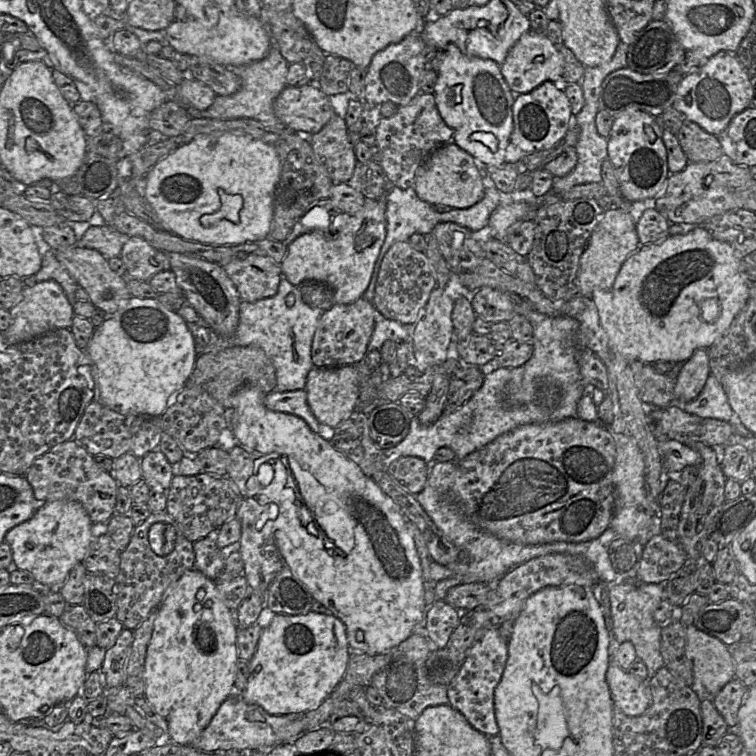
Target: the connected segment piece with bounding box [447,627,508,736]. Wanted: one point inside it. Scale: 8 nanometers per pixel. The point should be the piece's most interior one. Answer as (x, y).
(471, 692)

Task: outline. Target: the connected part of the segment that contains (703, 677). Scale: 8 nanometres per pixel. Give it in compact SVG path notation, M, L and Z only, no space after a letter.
M693 625L686 626L685 631L686 655L692 661L694 679L715 696L735 678L731 648Z

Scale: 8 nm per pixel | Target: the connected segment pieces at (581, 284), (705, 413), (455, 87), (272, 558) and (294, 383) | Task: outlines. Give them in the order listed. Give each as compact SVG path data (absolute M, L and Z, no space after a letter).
M618 208L604 211L580 257L576 278L578 294L590 298L594 290L611 289L622 264L639 245L636 222L628 210Z
M712 374L695 399L681 404L685 412L702 419L712 418L729 422L735 416L721 382Z
M449 44L444 52L434 97L439 114L453 130L452 141L485 166L501 166L511 143L512 105L519 94L509 89L500 65L492 59L467 56L455 44Z
M241 498L236 517L241 522L241 537L236 548L244 563L244 576L250 586L250 591L257 592L266 604L267 589L284 567L283 558L276 546L273 524L278 516L278 507L274 503L259 504L254 498Z
M284 276L280 280L277 293L256 302L241 301L239 324L230 336L221 336L195 311L185 303L177 311L184 319L195 342L198 355L217 352L233 346L260 347L272 361L276 372L276 392L305 389L307 375L314 368L311 346L318 321L324 310L307 305L300 294L299 287L291 284Z

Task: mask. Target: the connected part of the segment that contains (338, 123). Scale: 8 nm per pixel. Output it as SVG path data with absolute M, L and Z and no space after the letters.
M335 113L319 132L308 137L315 157L328 172L333 184L348 183L358 160L349 141L344 118Z

